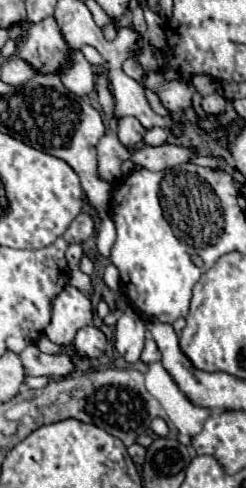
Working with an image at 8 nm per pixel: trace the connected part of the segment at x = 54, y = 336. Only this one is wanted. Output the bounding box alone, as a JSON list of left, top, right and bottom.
[47,286,95,346]

